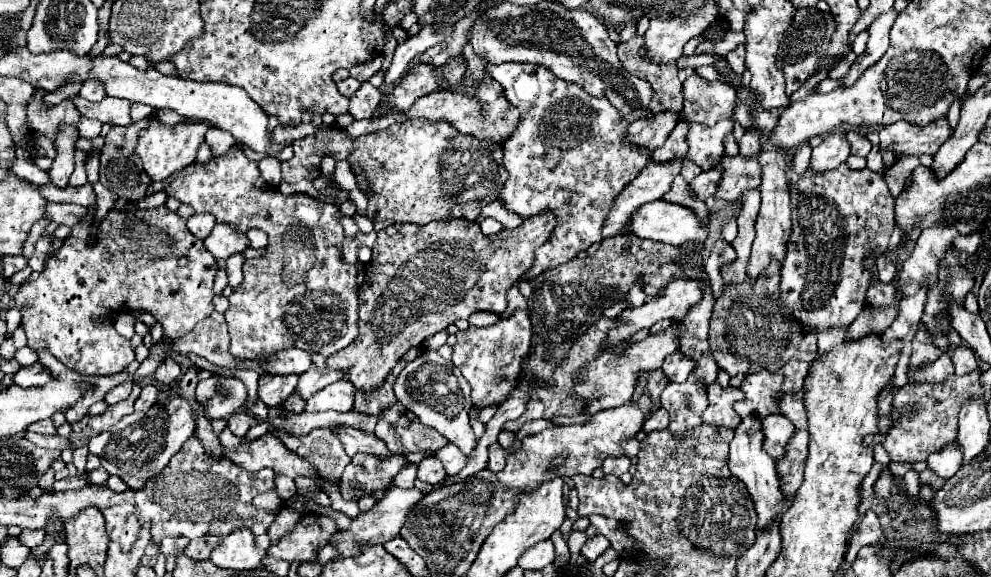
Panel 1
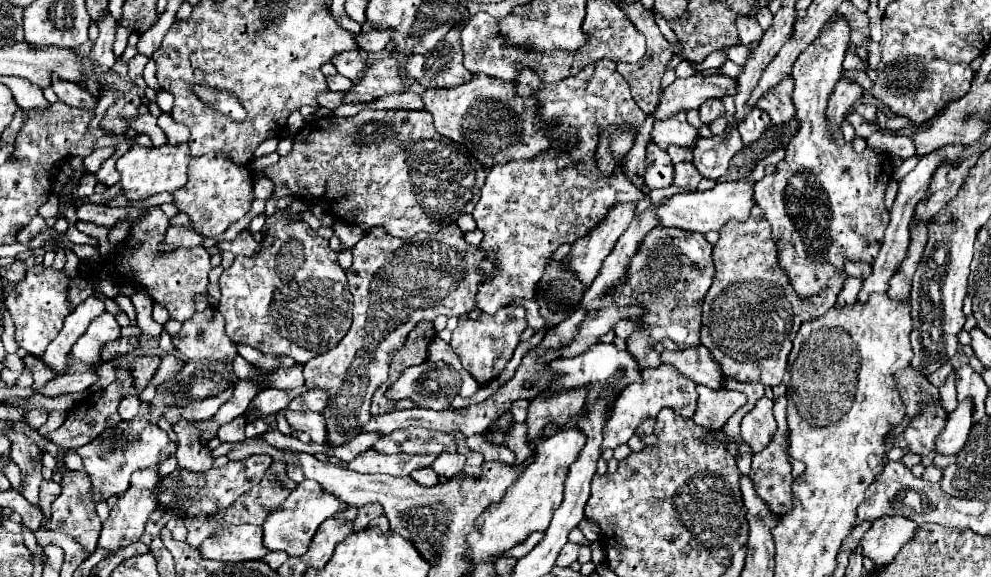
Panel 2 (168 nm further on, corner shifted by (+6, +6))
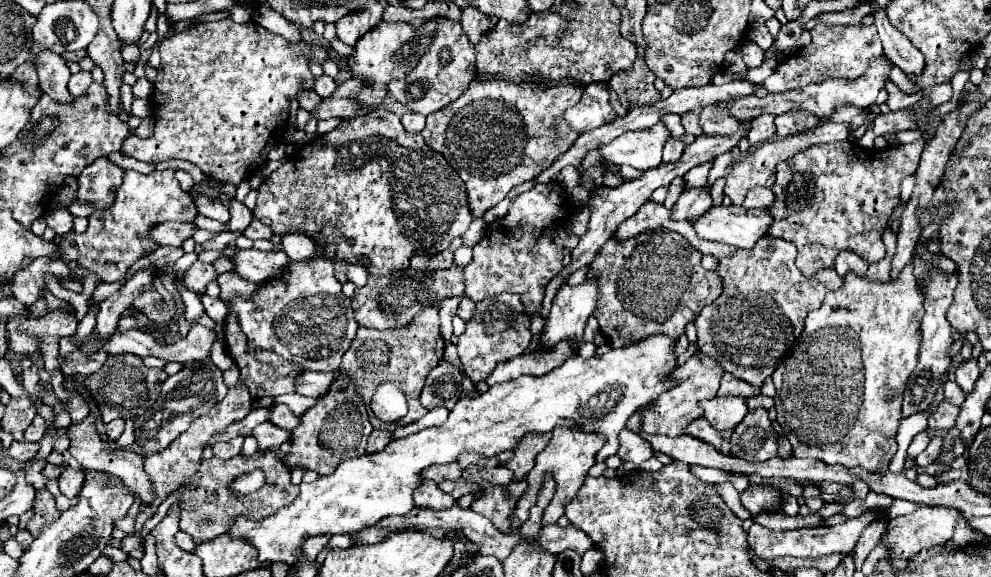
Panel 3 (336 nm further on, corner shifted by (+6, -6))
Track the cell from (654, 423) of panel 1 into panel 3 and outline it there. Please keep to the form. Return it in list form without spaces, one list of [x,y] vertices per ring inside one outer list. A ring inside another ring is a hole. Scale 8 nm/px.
[[[623,429],[619,433],[619,451],[617,455],[623,459],[623,461],[631,461],[631,463],[643,463],[647,461],[651,455],[653,455],[653,449],[651,449],[651,443],[645,441],[641,435],[629,431],[629,429]]]

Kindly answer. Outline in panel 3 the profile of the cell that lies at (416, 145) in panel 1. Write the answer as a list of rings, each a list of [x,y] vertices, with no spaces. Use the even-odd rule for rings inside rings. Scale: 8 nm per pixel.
[[[383,107],[343,121],[333,133],[317,135],[315,141],[301,147],[301,153],[287,157],[287,161],[261,183],[253,215],[259,219],[269,217],[271,229],[277,235],[285,231],[307,233],[317,243],[315,257],[331,259],[341,283],[347,281],[345,265],[349,261],[357,263],[361,255],[369,257],[369,275],[405,269],[417,253],[439,253],[447,249],[473,221],[465,183],[459,173],[441,153],[427,147],[421,133],[405,131],[401,119]]]

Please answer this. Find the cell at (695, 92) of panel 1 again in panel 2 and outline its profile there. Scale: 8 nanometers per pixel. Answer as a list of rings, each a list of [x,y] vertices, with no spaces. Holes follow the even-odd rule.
[[[711,99],[711,101],[705,101],[701,107],[699,107],[699,113],[701,113],[701,121],[705,125],[713,123],[717,117],[723,117],[725,115],[725,107],[719,99]]]

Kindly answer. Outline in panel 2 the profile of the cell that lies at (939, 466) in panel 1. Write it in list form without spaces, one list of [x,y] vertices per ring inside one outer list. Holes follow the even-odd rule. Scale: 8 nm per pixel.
[[[959,403],[957,409],[949,415],[945,429],[939,433],[935,449],[941,455],[953,455],[961,451],[967,441],[969,429],[973,425],[973,403]]]

